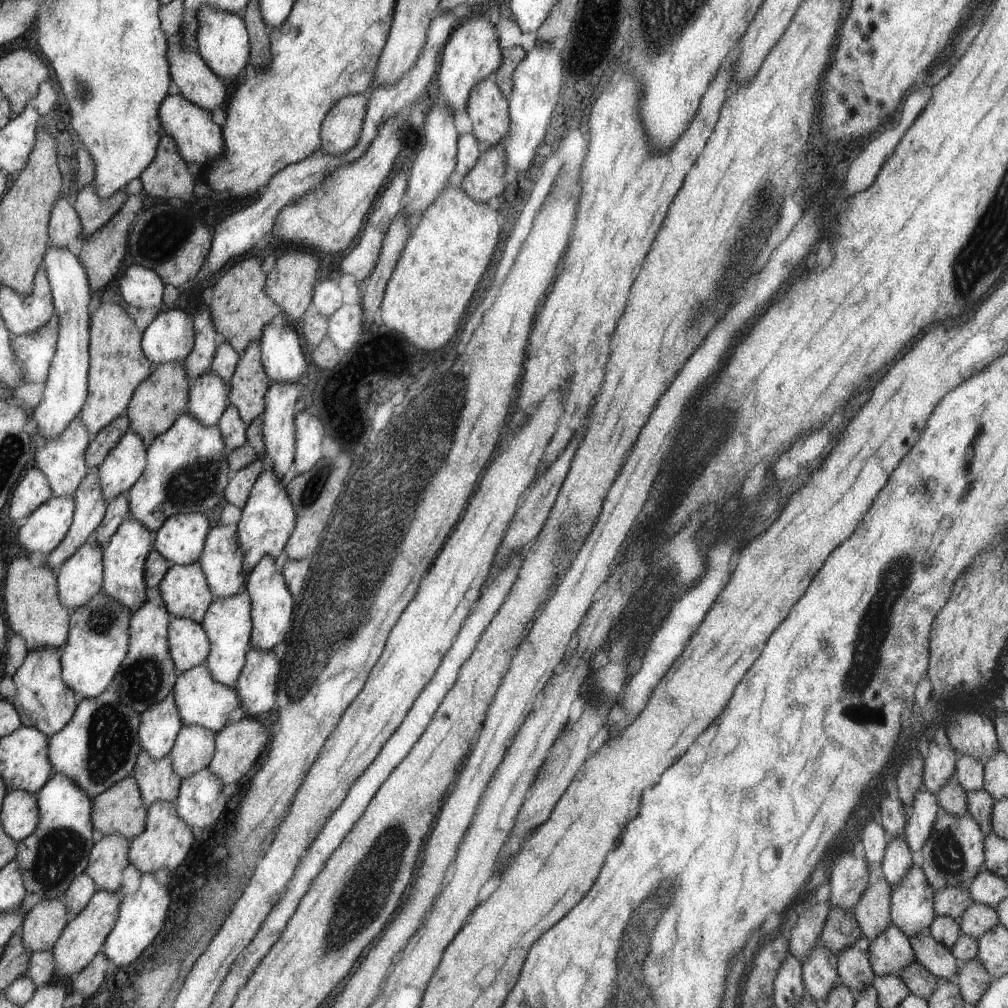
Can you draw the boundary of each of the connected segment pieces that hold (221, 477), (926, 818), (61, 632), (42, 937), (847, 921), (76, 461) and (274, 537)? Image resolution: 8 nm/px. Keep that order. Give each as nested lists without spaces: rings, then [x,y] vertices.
[[[184,411],[166,432],[148,445],[146,471],[126,493],[108,502],[103,523],[91,539],[105,547],[120,525],[130,517],[145,524],[153,533],[172,515],[202,513],[208,518],[220,500],[225,499],[228,483],[235,475],[228,464],[228,455],[232,451],[217,424],[202,424],[190,411]]]
[[[924,786],[918,789],[914,802],[908,809],[908,820],[903,838],[910,847],[914,862],[918,866],[922,865],[922,849],[934,830],[940,809],[936,795]]]
[[[24,555],[16,558],[12,564],[7,566],[5,591],[2,593],[8,622],[11,624],[14,634],[20,634],[26,641],[28,651],[46,647],[62,649],[70,634],[71,610],[63,604],[59,597],[58,576],[55,570],[48,563],[33,566],[29,557],[29,555]]]
[[[63,898],[43,900],[27,912],[22,925],[23,943],[31,952],[51,951],[70,922]]]
[[[831,906],[821,934],[821,944],[833,955],[839,955],[860,937],[861,930],[853,912]]]
[[[78,416],[57,439],[47,439],[40,450],[36,449],[36,466],[50,481],[54,496],[74,496],[80,483],[91,472],[85,461],[85,452],[91,440],[91,433],[88,432],[84,421]]]
[[[266,467],[254,483],[250,496],[241,510],[241,519],[237,523],[239,541],[244,551],[244,570],[249,573],[265,556],[286,558],[282,552],[287,546],[288,539],[295,532],[298,524],[298,510],[295,508],[287,482],[284,482],[272,467]]]

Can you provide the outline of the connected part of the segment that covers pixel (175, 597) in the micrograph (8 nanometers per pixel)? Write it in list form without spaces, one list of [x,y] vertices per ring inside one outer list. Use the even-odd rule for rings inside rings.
[[[201,564],[189,565],[172,565],[170,571],[164,575],[162,582],[159,584],[159,593],[167,603],[167,608],[177,617],[184,617],[203,621],[207,614],[208,607],[214,602],[214,593],[207,581],[207,575],[203,571]]]

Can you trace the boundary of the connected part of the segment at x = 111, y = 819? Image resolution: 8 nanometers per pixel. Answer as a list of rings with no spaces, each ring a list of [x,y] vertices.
[[[128,775],[93,800],[91,817],[103,835],[118,833],[132,840],[146,830],[147,806],[134,776]]]

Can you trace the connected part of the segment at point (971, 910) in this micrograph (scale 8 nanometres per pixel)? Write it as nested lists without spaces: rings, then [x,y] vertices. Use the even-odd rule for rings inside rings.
[[[976,902],[970,904],[959,922],[962,934],[976,940],[998,924],[1000,922],[996,909]]]

